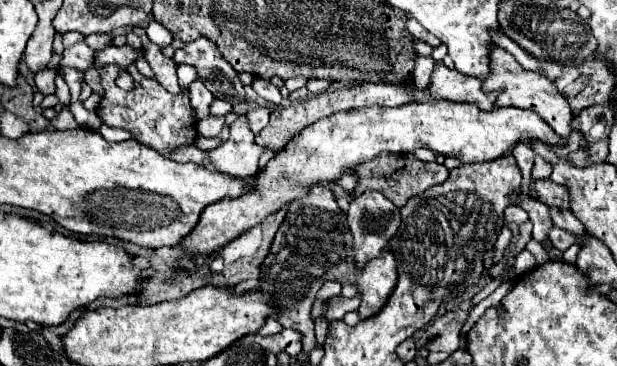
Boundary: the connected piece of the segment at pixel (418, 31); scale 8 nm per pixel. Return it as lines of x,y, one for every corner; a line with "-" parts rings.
408,19
406,27
408,27
408,31
410,31
410,35
412,35
414,39
420,39
420,41
428,43
430,47
438,47
438,45
440,45
440,39
434,37
432,33
428,33
428,31
426,31
426,29
416,21
416,19

